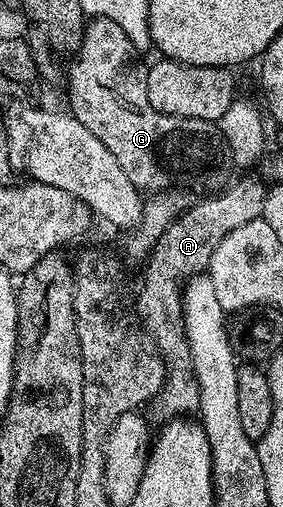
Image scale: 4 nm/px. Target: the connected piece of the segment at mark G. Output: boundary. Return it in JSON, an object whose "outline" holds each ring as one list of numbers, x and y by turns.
{"outline":[[106,17,92,18,86,24,81,45,67,65,68,108,71,114,115,155,116,162,123,167,124,174,137,190,150,189,150,194,157,195,162,191,176,190,173,189,176,185,202,185,209,189,205,191,224,186,230,180,231,152,218,126,198,117,176,117,155,111,147,99,147,69,144,64,141,66,137,49,138,46,129,38,127,31,119,27,119,23]]}

